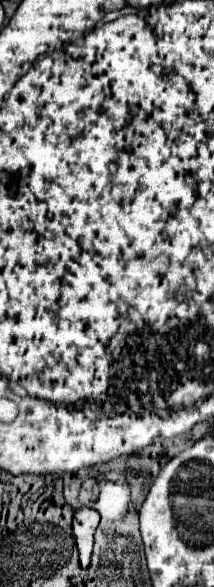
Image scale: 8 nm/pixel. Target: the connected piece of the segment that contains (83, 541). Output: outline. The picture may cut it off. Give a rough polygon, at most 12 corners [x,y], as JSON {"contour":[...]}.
{"contour":[[89,507],[73,513],[73,535],[81,569],[89,567],[99,513]]}

